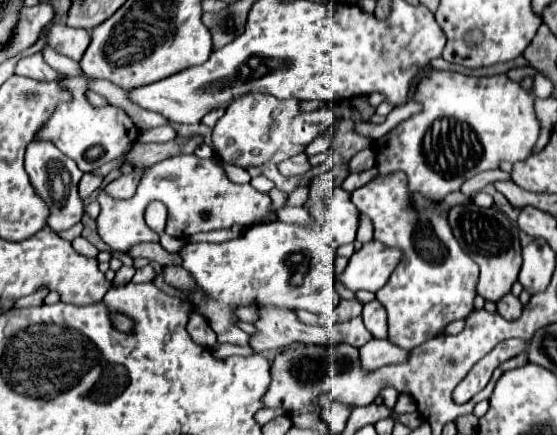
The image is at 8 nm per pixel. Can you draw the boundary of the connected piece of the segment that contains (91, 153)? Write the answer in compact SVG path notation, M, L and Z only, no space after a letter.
M59 78L59 86L67 86L67 92L73 96L69 102L59 102L51 118L37 130L35 140L49 140L53 142L63 154L75 160L81 172L91 172L105 162L121 156L125 148L131 144L129 132L135 128L131 118L123 114L123 110L115 106L105 106L105 108L95 108L89 104L85 90L75 90L73 84L87 84L83 78Z

